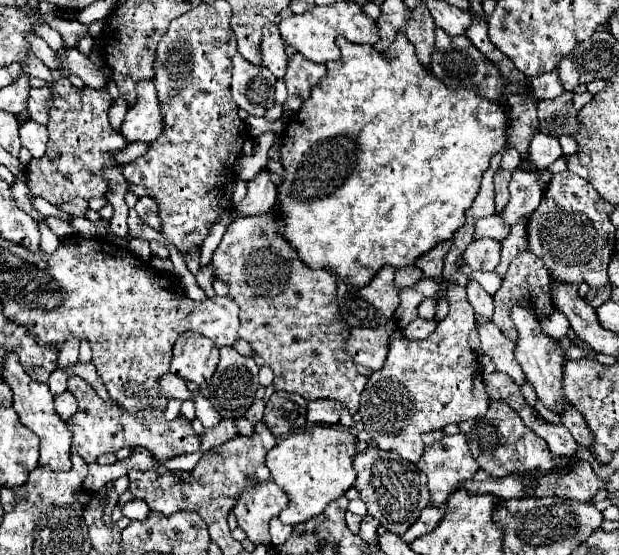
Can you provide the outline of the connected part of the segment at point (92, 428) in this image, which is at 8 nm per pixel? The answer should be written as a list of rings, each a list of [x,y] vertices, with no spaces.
[[[72,376],[68,380],[68,390],[78,400],[78,412],[66,422],[74,434],[72,452],[78,452],[88,464],[97,461],[103,453],[116,453],[124,446],[130,446],[130,448],[144,446],[160,462],[180,454],[190,454],[198,450],[200,446],[200,438],[194,434],[192,424],[188,424],[184,418],[176,418],[168,422],[164,414],[158,410],[140,410],[142,414],[140,412],[130,414],[118,408],[116,404],[100,404],[100,398],[94,398],[94,390],[78,376]]]

